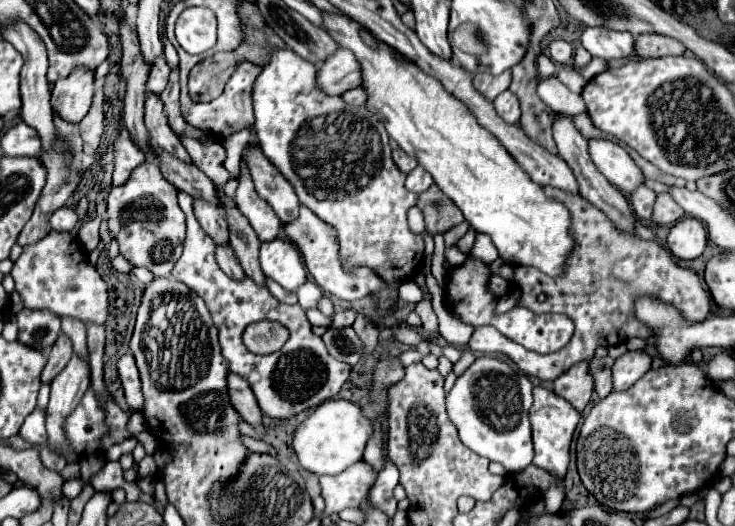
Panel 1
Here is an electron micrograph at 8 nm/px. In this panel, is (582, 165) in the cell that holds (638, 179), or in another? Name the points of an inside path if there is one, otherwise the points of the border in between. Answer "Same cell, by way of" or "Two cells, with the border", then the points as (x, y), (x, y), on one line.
Two cells, with the border (589, 141), (588, 150), (592, 162), (594, 162), (598, 170), (614, 188), (621, 190), (628, 196)

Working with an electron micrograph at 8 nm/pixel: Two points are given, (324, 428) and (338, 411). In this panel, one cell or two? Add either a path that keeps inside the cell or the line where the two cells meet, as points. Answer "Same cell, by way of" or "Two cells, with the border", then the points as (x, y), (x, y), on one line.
Same cell, by way of (330, 419)

